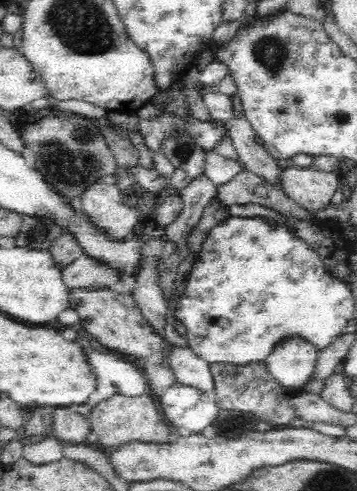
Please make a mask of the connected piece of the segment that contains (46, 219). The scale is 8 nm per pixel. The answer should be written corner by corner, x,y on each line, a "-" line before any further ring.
22,214
22,219
20,235
16,237
18,247
48,249
54,239
67,232
50,216

